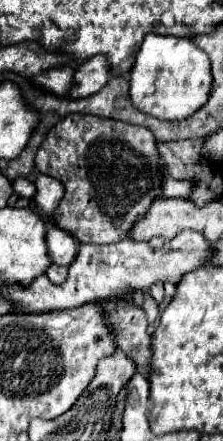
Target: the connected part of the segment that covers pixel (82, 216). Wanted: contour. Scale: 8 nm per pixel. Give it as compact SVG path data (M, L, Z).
M91 114L65 116L45 136L35 158L35 168L37 172L49 174L63 184L65 194L51 218L55 226L73 234L81 244L111 244L129 238L129 230L137 216L141 216L149 204L161 196L163 172L159 168L157 144L151 130L119 120L97 118Z

